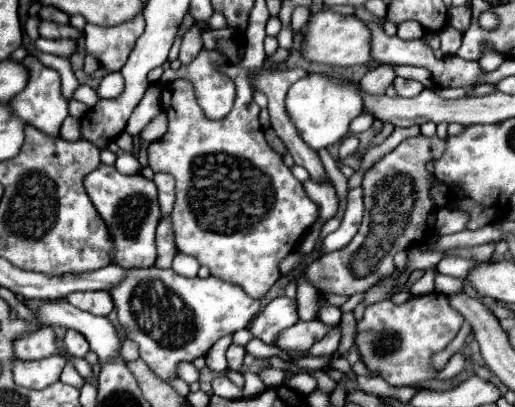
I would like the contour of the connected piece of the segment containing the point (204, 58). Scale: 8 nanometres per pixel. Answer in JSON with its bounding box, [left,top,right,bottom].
[161,48,234,120]

